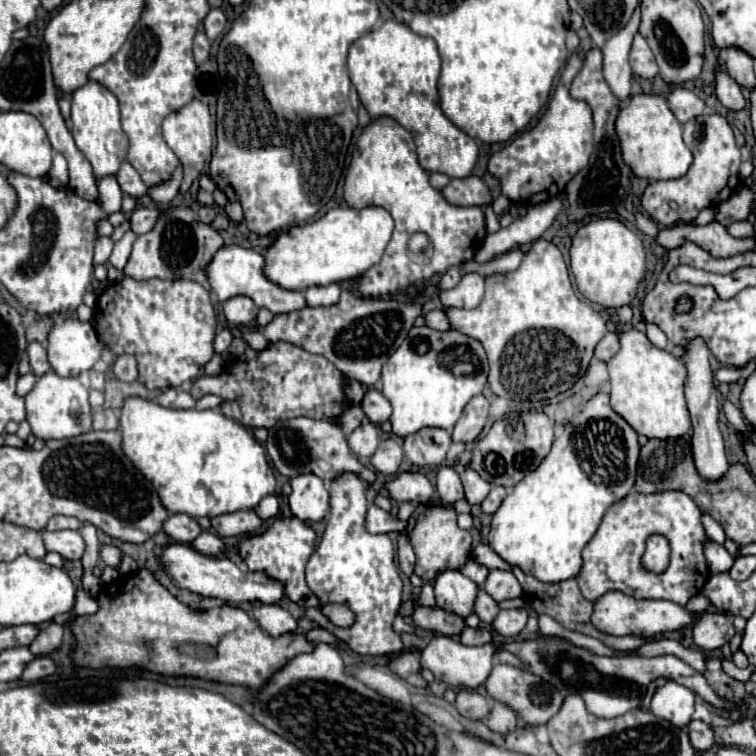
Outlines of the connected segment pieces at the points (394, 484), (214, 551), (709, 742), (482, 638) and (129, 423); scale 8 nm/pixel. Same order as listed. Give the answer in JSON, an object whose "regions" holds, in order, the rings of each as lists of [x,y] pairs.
{"regions":[[[[404,472],[404,474],[398,474],[392,482],[386,484],[386,488],[390,492],[390,498],[396,500],[396,502],[410,500],[410,502],[426,504],[434,496],[434,486],[420,472]]],[[[212,530],[208,532],[202,532],[194,542],[192,546],[200,552],[200,554],[206,554],[206,556],[222,556],[224,554],[224,542],[220,536],[216,536]]],[[[692,720],[688,724],[688,730],[690,730],[690,742],[696,750],[704,752],[714,746],[714,732],[712,732],[710,724],[704,724],[700,720]]],[[[464,628],[460,634],[460,642],[466,646],[482,646],[492,640],[492,634],[486,628]]],[[[128,398],[120,412],[122,430],[122,450],[132,460],[132,464],[154,484],[156,492],[170,514],[182,512],[194,518],[216,514],[232,514],[236,510],[254,510],[260,500],[274,492],[276,478],[268,464],[264,448],[256,442],[252,432],[226,418],[218,408],[214,410],[172,410],[158,406],[156,402],[142,398]]]]}

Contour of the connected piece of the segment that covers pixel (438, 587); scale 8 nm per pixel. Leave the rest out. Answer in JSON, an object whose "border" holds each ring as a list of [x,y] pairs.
{"border":[[[444,570],[434,580],[434,594],[438,608],[466,618],[474,612],[478,584],[460,570]]]}

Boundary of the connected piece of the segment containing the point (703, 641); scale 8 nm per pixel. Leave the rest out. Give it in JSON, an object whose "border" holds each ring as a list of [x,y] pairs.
{"border":[[[704,612],[694,626],[694,642],[702,650],[718,650],[736,634],[732,618],[722,612]]]}

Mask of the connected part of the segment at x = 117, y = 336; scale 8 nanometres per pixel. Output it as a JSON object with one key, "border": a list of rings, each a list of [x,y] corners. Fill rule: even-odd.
{"border":[[[124,276],[122,280],[110,284],[96,302],[94,312],[94,328],[98,338],[104,346],[108,346],[116,356],[120,354],[132,354],[138,360],[140,370],[140,382],[154,390],[166,390],[166,388],[178,388],[184,382],[190,382],[198,376],[198,372],[208,364],[208,360],[214,356],[214,332],[216,332],[216,312],[210,302],[210,294],[204,286],[192,280],[134,280]]]}

